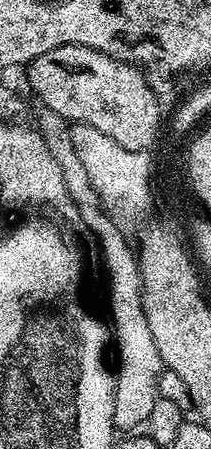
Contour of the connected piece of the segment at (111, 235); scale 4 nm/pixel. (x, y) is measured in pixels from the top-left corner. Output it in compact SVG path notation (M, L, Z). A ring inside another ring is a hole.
M39 105L37 107L36 128L42 135L42 139L52 155L52 160L60 166L61 175L64 176L66 193L69 201L73 202L81 222L91 228L93 234L100 242L100 250L104 262L110 269L110 318L112 323L112 342L118 345L118 370L116 366L116 377L114 379L114 428L118 432L134 432L137 426L145 427L152 416L152 404L156 404L159 398L158 382L164 369L160 352L156 349L156 340L152 340L152 331L148 329L148 316L144 316L144 304L142 303L142 273L138 267L138 254L130 248L129 242L122 235L123 227L102 206L99 194L91 186L88 180L88 172L84 169L79 156L76 154L75 146L72 144L69 123L58 112Z

